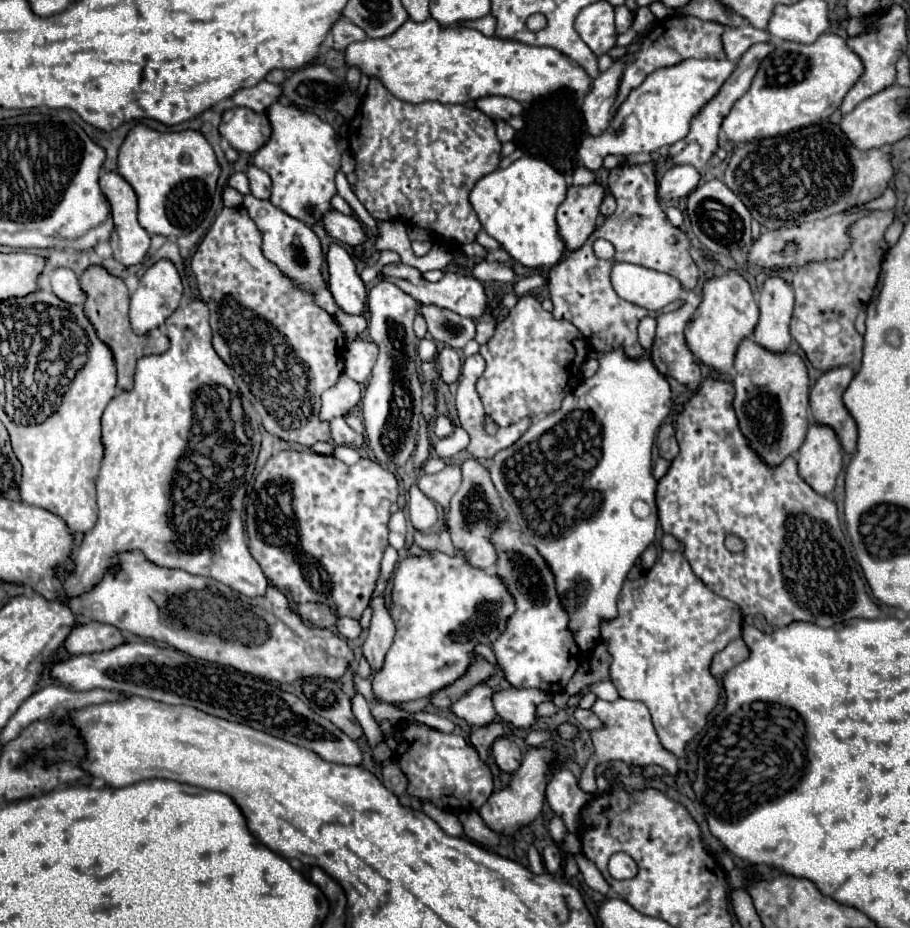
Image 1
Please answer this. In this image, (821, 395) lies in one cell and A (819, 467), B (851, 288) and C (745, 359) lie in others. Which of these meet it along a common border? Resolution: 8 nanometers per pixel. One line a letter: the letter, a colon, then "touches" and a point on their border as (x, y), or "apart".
A: touches (830, 430)
B: touches (836, 367)
C: touches (808, 402)

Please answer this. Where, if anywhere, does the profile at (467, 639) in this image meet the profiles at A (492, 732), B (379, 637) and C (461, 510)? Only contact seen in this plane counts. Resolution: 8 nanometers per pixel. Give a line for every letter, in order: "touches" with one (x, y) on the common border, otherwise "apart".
A: apart
B: touches (391, 642)
C: touches (470, 565)

